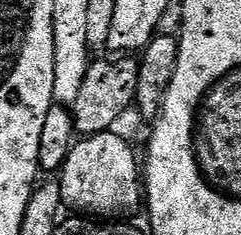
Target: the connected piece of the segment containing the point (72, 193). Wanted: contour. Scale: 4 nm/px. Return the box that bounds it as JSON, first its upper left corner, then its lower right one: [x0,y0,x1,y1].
[60,130,143,219]

